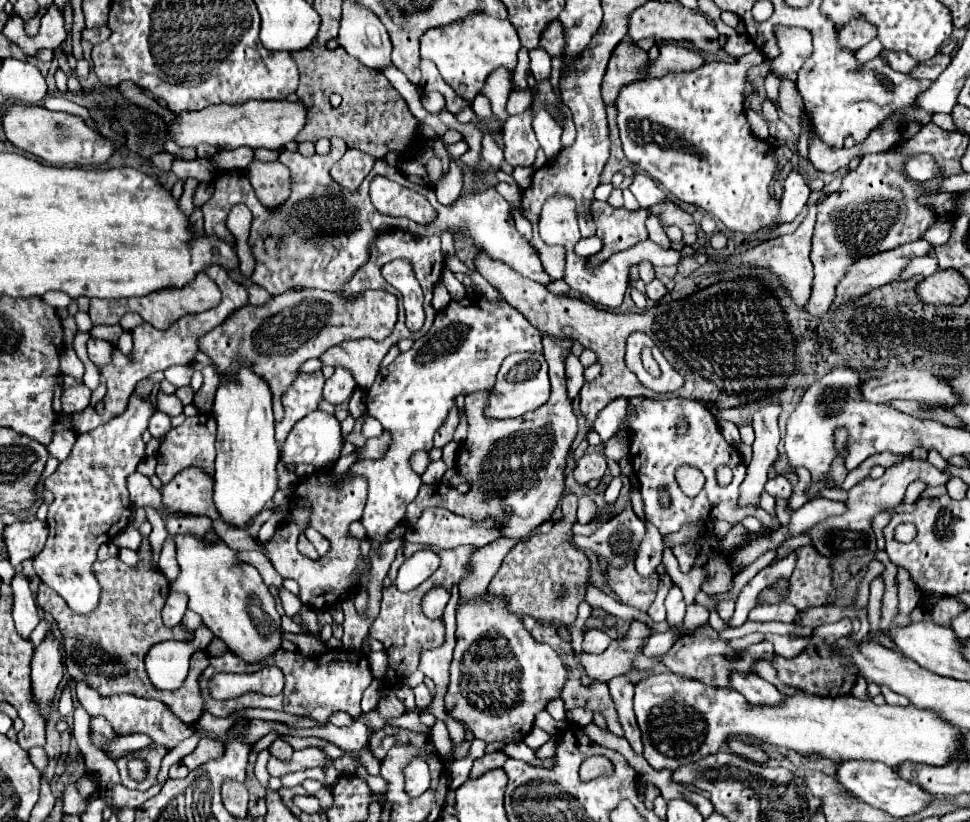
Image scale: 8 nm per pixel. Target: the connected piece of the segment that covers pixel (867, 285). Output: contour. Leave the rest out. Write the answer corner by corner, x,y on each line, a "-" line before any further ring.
916,240
916,242
910,242
910,244
904,244
904,246
898,246
894,250
886,250
886,252
880,252
880,254
874,254
874,256
866,256
866,258
860,258
856,260
848,274
840,280
840,284
836,286
836,298
832,302
832,308
836,308
838,304
846,302
846,300
852,300
852,298
858,298
862,294
866,294
866,290
870,290
872,286
882,286
886,282
892,282
896,278
900,278
902,270
912,262
912,258
920,258
920,256
928,256
934,252
934,246
926,240

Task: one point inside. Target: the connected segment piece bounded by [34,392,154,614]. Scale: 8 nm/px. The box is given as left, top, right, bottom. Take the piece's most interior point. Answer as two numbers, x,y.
91,505

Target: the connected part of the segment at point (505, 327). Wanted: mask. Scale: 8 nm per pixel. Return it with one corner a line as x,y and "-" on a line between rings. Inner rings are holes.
482,296
452,300
436,314
428,334
416,340
408,352
400,352
390,366
380,368
376,382
366,392
366,406
368,414
390,434
392,442
382,458
356,462
348,470
348,476
366,476
368,502
362,514
362,526
372,542
388,542
388,534
402,522
406,506
418,494
422,480
410,468
408,458
416,450
428,452
432,448
432,436
446,420
454,398
462,392
470,394
492,388
506,356
514,352
542,352
540,332
532,328
530,332
518,330
522,328
520,324
524,324
524,320
520,320
518,314
498,314
496,334
482,332

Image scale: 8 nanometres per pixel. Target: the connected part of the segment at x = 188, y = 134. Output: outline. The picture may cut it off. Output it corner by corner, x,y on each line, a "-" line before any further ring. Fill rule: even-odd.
248,100
242,106
218,104
198,112
180,112
176,114
176,122
172,124
170,132
180,146
196,148
200,144
212,144
218,150
234,150
238,146
276,150
292,142
296,134
304,128
304,124
306,124
306,106
302,102

